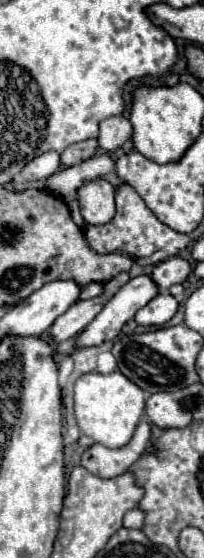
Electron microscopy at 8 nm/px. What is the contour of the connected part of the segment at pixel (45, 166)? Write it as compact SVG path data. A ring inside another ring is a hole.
M48 150L48 152L36 156L32 162L28 162L20 174L28 182L38 182L38 180L46 180L48 176L56 174L60 170L60 166L62 166L60 154L54 150Z

